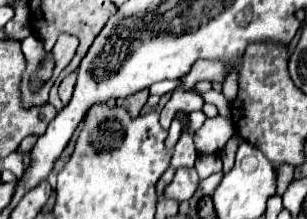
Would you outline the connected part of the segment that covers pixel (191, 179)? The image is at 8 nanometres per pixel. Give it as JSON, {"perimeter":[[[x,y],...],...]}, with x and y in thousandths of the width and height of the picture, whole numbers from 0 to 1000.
{"perimeter":[[[580,772],[560,836],[534,863],[541,909],[573,909],[573,918],[612,918],[645,845],[645,790],[638,772]]]}

